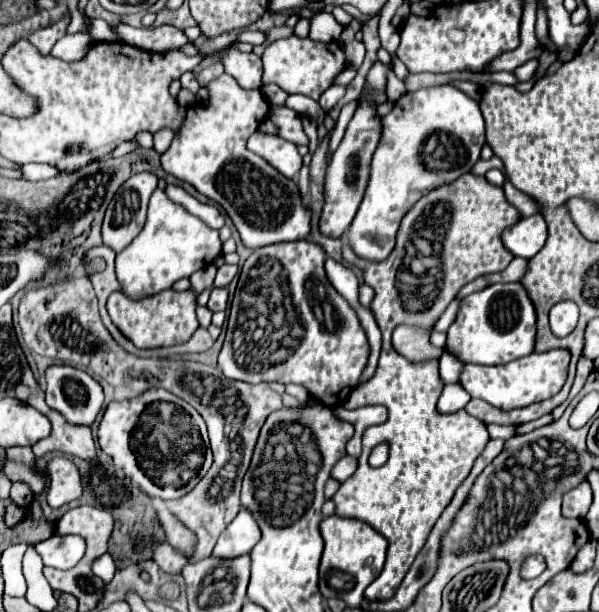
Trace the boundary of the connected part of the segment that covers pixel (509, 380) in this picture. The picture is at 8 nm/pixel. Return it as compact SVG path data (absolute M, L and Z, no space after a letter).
M553 349L547 353L531 353L527 357L521 357L519 361L509 361L507 365L465 365L459 375L459 385L477 399L483 399L491 403L497 409L511 411L519 407L527 407L531 403L545 401L559 393L567 379L567 367L569 367L569 351L565 349Z

